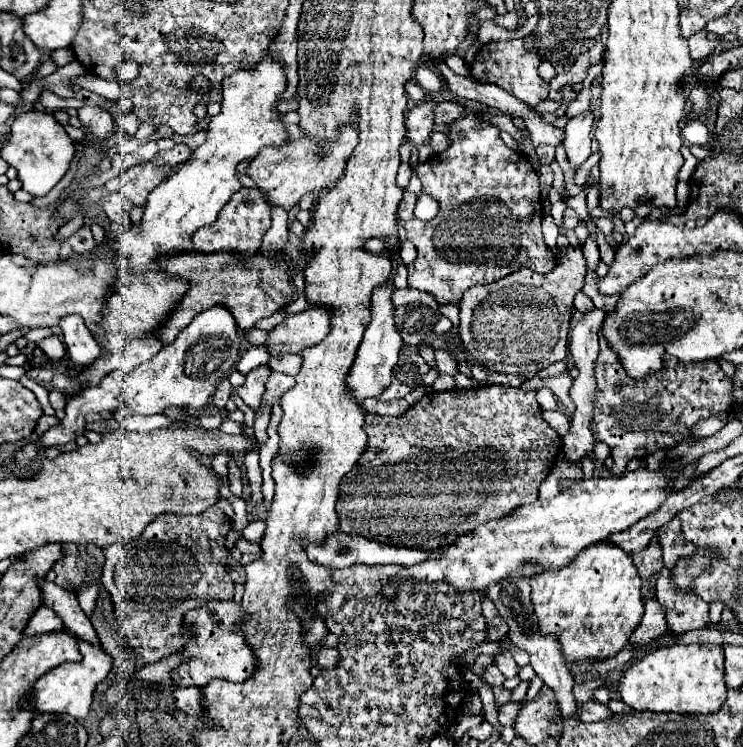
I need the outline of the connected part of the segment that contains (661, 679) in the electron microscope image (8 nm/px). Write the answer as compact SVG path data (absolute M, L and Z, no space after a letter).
M673 644L655 648L629 666L619 682L619 692L623 702L633 710L713 714L727 698L723 662L723 648L717 644Z

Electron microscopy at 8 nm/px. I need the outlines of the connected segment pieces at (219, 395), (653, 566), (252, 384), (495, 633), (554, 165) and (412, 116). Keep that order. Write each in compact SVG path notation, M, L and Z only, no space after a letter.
M223 378L223 380L219 382L219 386L217 386L217 390L215 390L213 404L215 404L217 408L225 408L225 404L227 404L227 400L229 400L231 392L233 392L233 386L231 386L231 382L229 382L227 378Z
M651 546L647 552L637 552L637 554L633 554L633 560L635 560L635 566L637 566L637 570L639 570L639 574L641 574L641 578L643 578L643 598L647 598L649 596L649 578L651 578L651 574L655 574L655 572L659 572L661 568L663 568L663 560L661 560L661 556L659 556L661 552L659 552L659 546Z
M261 364L257 368L253 368L249 374L247 374L247 380L241 388L237 388L237 394L243 398L243 402L247 406L251 406L253 410L259 408L261 404L261 398L265 394L265 384L267 384L267 378L271 376L271 368L269 364Z
M485 598L483 600L483 616L485 616L485 622L487 622L487 630L489 630L489 640L499 640L501 636L507 636L507 622L499 616L495 604Z
M556 159L553 160L553 162L550 164L550 167L554 173L554 180L553 180L553 186L558 191L559 194L562 194L564 191L564 174L562 169L560 168L558 162Z
M427 100L427 102L421 102L417 106L413 106L409 112L407 112L407 136L415 142L415 146L423 144L425 140L429 140L431 132L433 132L433 120L435 120L435 106L437 102L433 100Z

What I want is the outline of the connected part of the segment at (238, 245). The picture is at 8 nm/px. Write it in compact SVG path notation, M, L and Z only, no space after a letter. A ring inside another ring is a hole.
M241 188L235 192L235 196L223 206L219 212L219 218L209 224L201 226L191 234L191 242L197 252L219 252L219 250L233 250L237 264L243 264L251 254L255 254L261 248L261 238L271 226L271 210L263 194L259 194L257 188ZM245 200L251 200L253 206L243 206Z

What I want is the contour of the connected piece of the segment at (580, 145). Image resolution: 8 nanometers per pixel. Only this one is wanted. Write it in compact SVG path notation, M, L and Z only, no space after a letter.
M579 114L565 126L563 148L567 152L567 160L575 172L583 166L583 162L591 156L591 128L593 128L593 114Z

